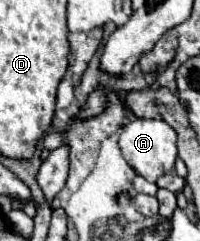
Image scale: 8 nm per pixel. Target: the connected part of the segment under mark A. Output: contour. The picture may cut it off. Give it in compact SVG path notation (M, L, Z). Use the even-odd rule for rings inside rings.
M135 119L125 125L125 131L119 139L119 147L121 147L125 161L129 161L135 173L155 183L159 177L167 175L175 167L175 159L177 159L175 141L177 141L175 129L167 125L163 119Z

